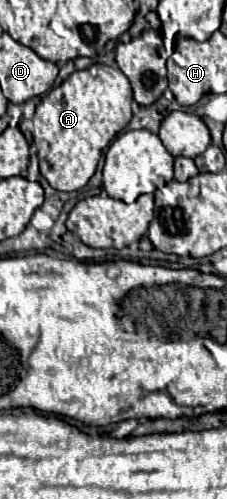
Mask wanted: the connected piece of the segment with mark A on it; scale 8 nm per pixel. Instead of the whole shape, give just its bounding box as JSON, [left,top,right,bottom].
[32,64,132,190]

